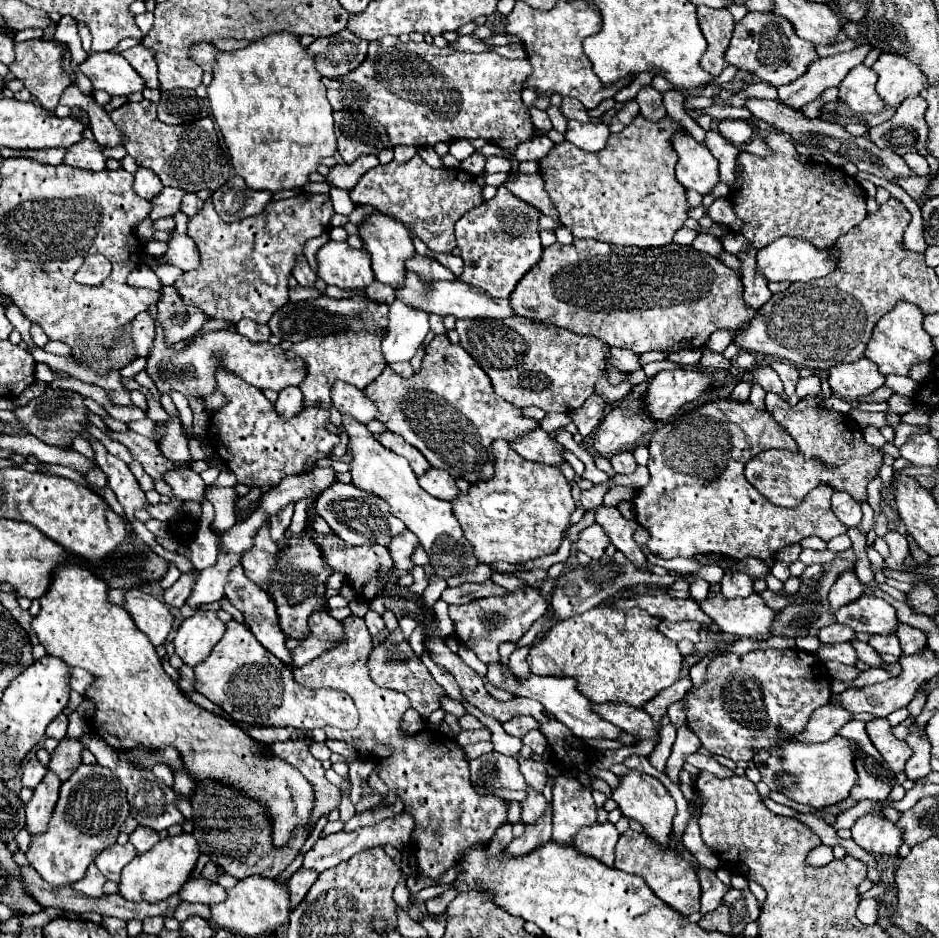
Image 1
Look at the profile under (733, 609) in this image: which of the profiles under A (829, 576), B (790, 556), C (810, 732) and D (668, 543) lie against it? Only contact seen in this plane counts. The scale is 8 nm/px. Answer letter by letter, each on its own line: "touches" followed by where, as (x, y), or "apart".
A: touches (773, 622)
B: apart
C: apart
D: apart

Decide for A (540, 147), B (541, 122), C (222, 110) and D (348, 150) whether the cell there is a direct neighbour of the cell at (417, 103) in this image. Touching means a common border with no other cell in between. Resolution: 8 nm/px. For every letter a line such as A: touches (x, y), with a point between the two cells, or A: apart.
A: touches (522, 142)
B: touches (530, 118)
C: touches (326, 94)
D: touches (370, 117)

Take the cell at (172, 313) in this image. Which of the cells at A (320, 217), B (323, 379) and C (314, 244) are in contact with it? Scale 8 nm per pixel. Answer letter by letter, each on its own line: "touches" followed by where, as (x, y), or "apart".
A: touches (188, 303)
B: apart
C: apart

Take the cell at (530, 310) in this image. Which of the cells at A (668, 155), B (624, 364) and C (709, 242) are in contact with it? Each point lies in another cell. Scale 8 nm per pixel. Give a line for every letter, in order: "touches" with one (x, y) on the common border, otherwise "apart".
A: touches (624, 244)
B: touches (625, 348)
C: touches (702, 251)

